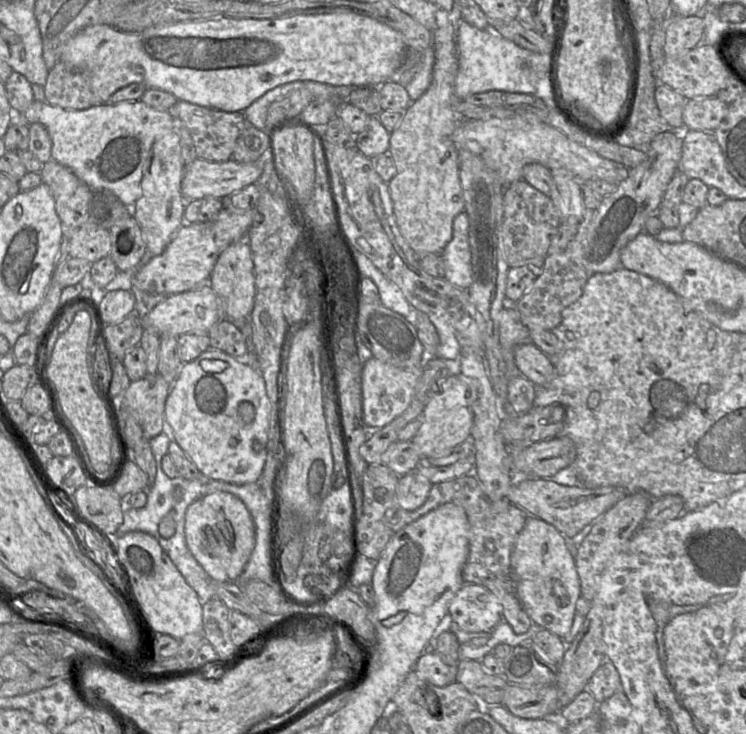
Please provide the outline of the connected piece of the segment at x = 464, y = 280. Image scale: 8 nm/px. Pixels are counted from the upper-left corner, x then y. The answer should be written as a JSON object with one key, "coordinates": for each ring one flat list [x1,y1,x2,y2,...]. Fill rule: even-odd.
{"coordinates":[[465,211,454,218,452,239,444,247,440,256,444,263,444,279,460,289,467,290,472,283,472,273,469,217]]}

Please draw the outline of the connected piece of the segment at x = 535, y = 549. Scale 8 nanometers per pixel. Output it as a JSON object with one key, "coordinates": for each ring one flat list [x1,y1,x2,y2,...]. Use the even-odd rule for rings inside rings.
{"coordinates":[[528,514,510,558,514,590,525,612,534,624,562,639,571,629,580,598,580,581,569,541,553,525]]}

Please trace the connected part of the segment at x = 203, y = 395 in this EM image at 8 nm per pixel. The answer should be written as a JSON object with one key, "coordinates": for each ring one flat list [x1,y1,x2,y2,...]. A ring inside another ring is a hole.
{"coordinates":[[211,347,195,360,183,363,165,405,165,419,172,429,172,440,180,445,199,471,212,480,236,485,256,483,262,474,267,460,269,415,265,382,257,367],[204,359,222,360,227,367,222,372,204,371,201,366]]}

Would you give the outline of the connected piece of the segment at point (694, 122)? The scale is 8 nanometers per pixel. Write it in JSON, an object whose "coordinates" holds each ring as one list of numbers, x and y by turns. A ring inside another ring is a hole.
{"coordinates":[[716,96,687,100,682,119,685,130,714,132,728,111,728,105]]}

